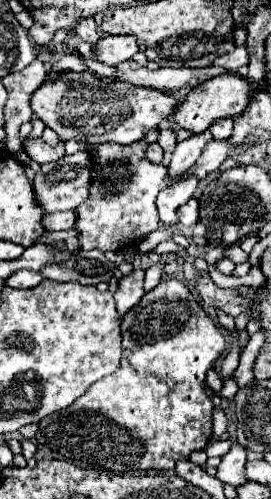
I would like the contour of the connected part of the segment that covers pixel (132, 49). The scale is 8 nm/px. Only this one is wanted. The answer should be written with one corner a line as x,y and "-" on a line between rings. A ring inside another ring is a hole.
103,36
101,44
95,50
99,60
109,66
117,66
119,62
133,58
133,54
137,52
139,44
135,36

